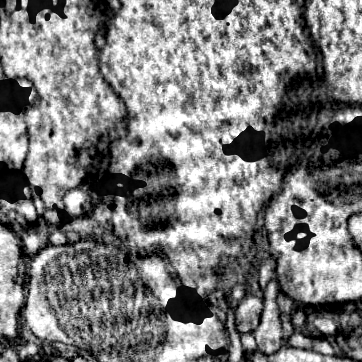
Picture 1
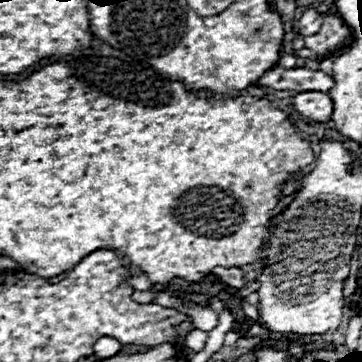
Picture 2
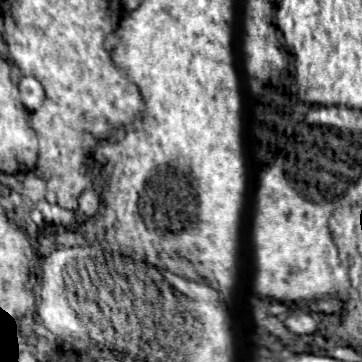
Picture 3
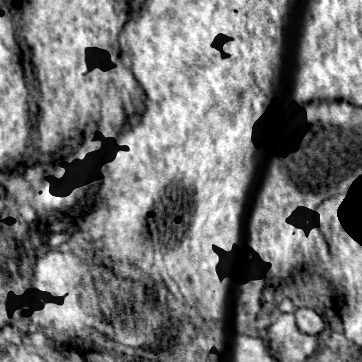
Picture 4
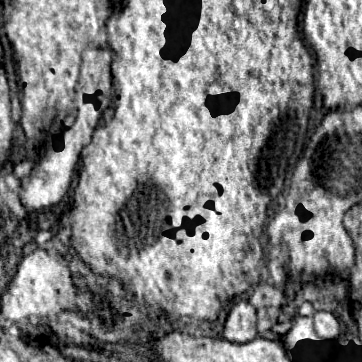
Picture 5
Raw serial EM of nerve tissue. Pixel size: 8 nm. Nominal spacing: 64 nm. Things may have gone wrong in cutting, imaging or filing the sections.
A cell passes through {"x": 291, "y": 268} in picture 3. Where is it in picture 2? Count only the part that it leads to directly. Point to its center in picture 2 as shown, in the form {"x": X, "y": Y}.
{"x": 133, "y": 6}

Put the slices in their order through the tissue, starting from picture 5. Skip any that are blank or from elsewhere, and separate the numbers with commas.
5, 4, 2, 3, 1

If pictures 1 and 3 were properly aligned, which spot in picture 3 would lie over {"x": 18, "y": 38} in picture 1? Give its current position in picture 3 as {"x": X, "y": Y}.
{"x": 24, "y": 38}

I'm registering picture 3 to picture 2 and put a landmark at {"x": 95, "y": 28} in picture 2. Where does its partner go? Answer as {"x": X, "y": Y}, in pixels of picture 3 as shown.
{"x": 316, "y": 109}

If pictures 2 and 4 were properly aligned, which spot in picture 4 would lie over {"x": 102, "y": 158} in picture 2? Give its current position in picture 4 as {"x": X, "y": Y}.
{"x": 247, "y": 112}

